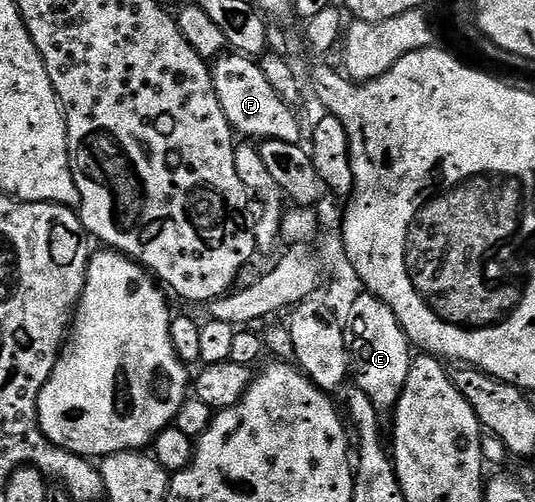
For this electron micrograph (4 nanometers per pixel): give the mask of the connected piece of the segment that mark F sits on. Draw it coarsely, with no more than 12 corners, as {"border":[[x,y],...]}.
{"border":[[226,52],[213,87],[249,140],[300,143],[301,126],[252,57]]}

